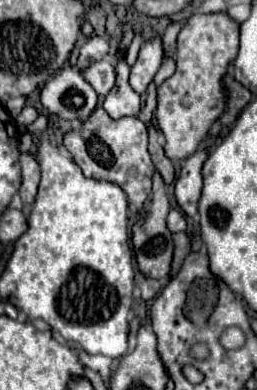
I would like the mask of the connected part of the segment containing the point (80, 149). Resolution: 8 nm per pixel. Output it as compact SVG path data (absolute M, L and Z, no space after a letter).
M98 107L80 129L70 131L64 137L64 145L72 153L76 165L82 169L86 177L120 185L128 195L130 213L132 215L142 213L144 203L150 195L154 165L146 149L148 145L146 125L138 117L122 117L114 121L102 107Z

